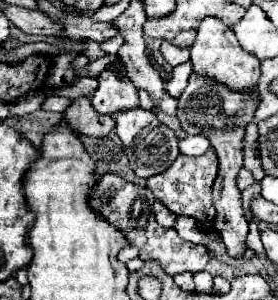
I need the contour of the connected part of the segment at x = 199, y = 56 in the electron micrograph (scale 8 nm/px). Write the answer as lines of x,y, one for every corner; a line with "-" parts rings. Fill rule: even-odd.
207,17
199,25
197,41
191,47
191,65
195,73
203,77
211,77
213,81
221,81
221,85
227,85
227,89
235,89
235,91
251,91
261,77
259,59
245,53
235,33
231,29
225,29
223,21
217,21
215,17

